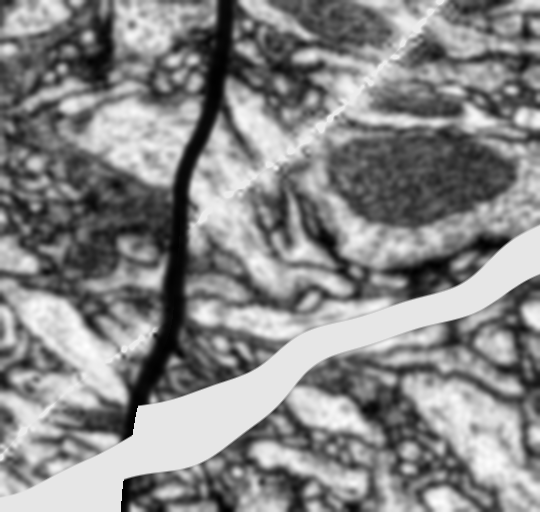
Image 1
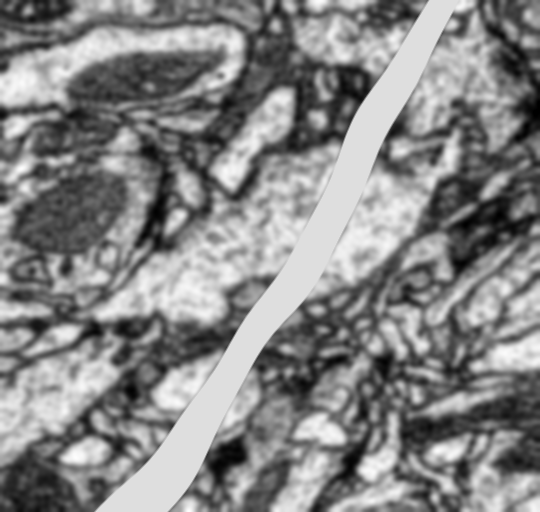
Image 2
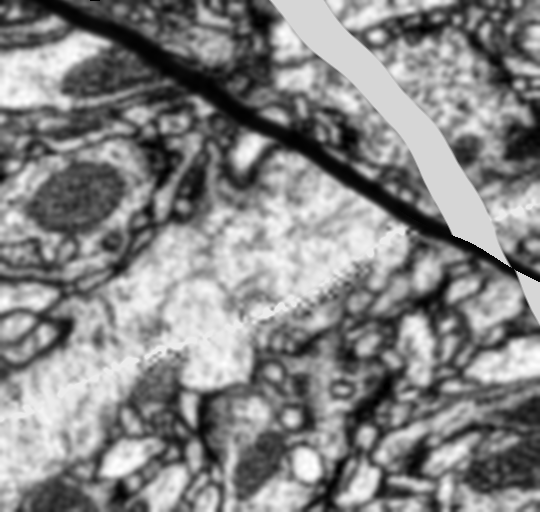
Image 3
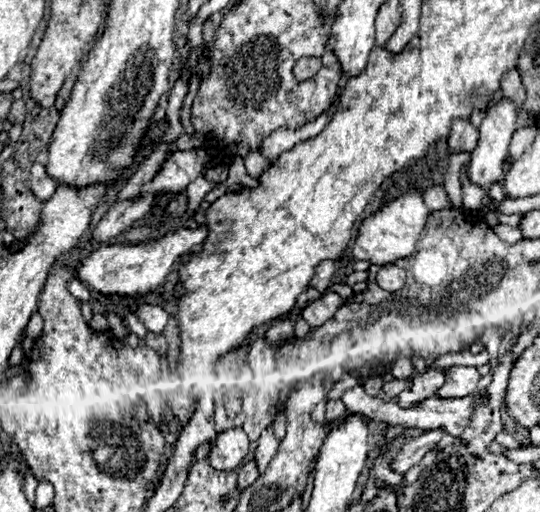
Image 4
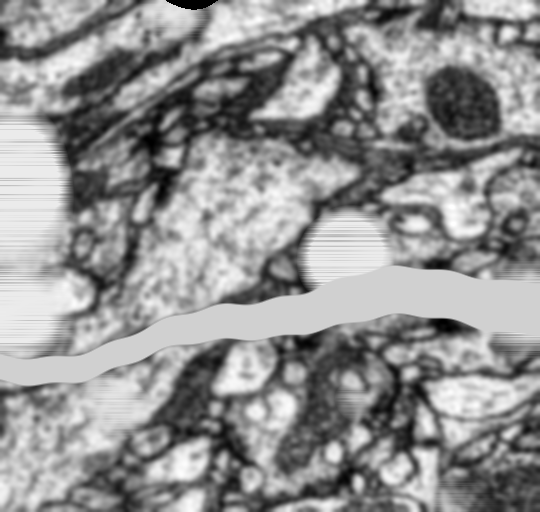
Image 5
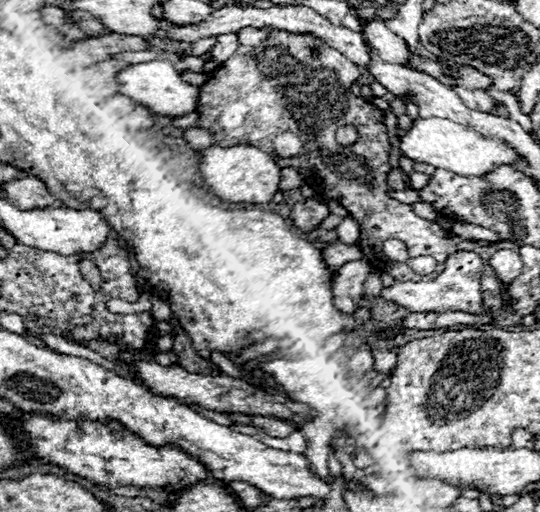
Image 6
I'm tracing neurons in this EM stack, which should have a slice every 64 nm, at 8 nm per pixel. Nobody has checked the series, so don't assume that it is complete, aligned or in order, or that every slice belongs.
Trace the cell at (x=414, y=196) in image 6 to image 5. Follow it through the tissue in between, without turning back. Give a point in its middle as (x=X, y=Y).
(x=373, y=341)

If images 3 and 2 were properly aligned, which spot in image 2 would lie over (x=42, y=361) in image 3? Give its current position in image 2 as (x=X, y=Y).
(x=44, y=359)

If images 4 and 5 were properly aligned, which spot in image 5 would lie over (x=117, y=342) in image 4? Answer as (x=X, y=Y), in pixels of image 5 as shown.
(x=376, y=91)

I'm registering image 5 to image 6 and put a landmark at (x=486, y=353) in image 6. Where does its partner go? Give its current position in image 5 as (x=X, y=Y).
(x=485, y=120)

